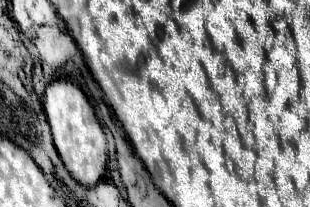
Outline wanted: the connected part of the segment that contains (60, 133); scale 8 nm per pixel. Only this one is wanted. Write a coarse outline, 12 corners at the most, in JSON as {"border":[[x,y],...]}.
{"border":[[53,80],[43,112],[69,174],[107,172],[105,132],[87,96]]}

